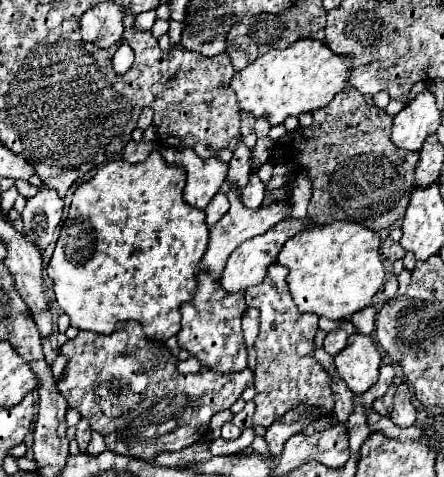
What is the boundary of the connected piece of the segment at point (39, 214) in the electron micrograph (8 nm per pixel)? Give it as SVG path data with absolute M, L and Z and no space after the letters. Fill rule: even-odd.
M41 187L35 197L31 197L21 213L25 235L29 241L37 243L41 251L53 241L53 233L61 223L63 215L63 199L51 191L51 187Z

